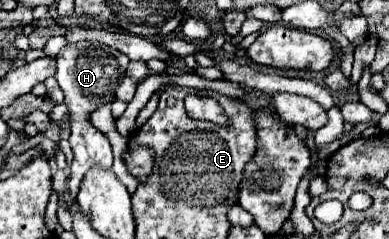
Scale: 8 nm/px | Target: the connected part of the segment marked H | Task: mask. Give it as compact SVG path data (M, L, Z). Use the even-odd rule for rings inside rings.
M80 41L76 45L66 45L56 55L56 59L58 59L56 81L58 81L60 89L64 91L64 103L70 111L70 131L72 133L70 133L68 141L74 151L74 161L70 165L70 177L68 177L68 195L76 197L84 173L94 163L98 163L102 167L112 165L112 147L108 143L108 137L106 137L106 133L102 133L100 129L96 129L90 123L90 113L96 111L98 107L114 101L114 93L126 77L126 65L130 59L124 53L120 53L108 45L88 43L88 41ZM92 53L106 53L106 55L92 55Z

